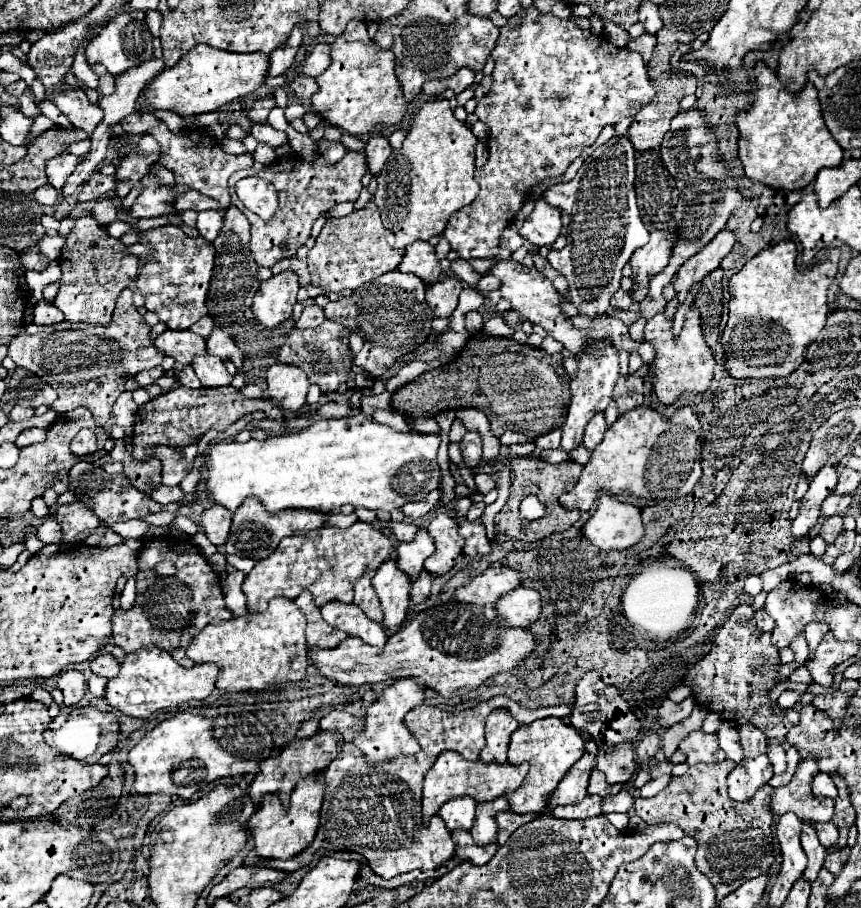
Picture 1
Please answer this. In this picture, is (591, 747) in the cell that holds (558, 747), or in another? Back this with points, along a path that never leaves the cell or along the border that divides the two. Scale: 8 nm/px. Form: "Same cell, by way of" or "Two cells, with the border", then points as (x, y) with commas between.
Two cells, with the border (548, 811), (549, 798), (557, 789), (560, 781), (566, 776), (566, 773), (570, 772), (574, 763), (577, 763), (583, 757), (585, 737)

